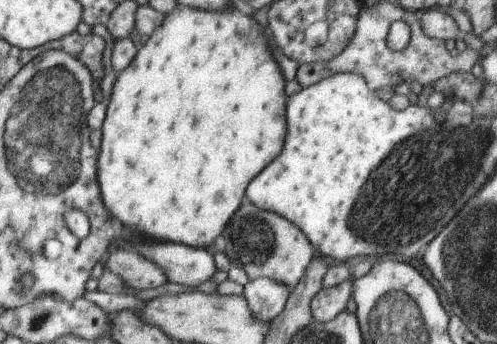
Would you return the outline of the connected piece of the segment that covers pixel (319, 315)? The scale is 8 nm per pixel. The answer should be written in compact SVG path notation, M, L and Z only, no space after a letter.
M353 277L340 285L322 288L314 297L311 297L309 309L312 321L327 322L334 319L341 311L346 310L346 303L352 294Z

